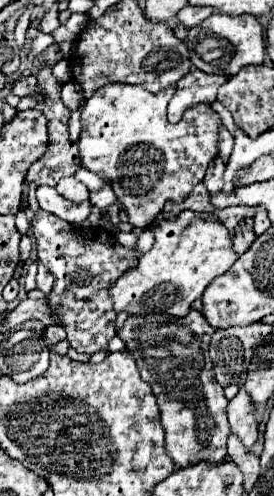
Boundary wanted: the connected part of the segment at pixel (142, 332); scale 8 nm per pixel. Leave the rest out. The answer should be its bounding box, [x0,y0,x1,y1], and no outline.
[117,309,229,467]

